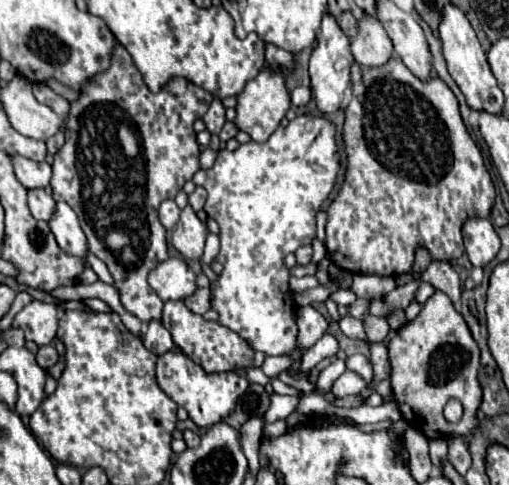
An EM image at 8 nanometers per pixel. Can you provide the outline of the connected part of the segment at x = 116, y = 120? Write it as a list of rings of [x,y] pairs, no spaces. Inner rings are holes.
[[[117,45],[111,67],[95,75],[81,89],[79,101],[71,103],[65,125],[67,141],[53,161],[53,199],[65,201],[77,213],[89,241],[89,251],[105,261],[125,311],[141,319],[141,323],[149,323],[151,319],[159,321],[163,315],[163,301],[151,291],[147,281],[149,273],[169,259],[165,229],[157,219],[157,209],[163,199],[175,199],[185,181],[199,171],[201,151],[193,123],[207,113],[211,101],[213,95],[209,91],[185,79],[171,79],[163,91],[153,95],[127,49]],[[121,125],[129,125],[139,135],[141,155],[135,159],[123,153],[117,139]],[[95,177],[105,181],[99,195],[95,193]]]

